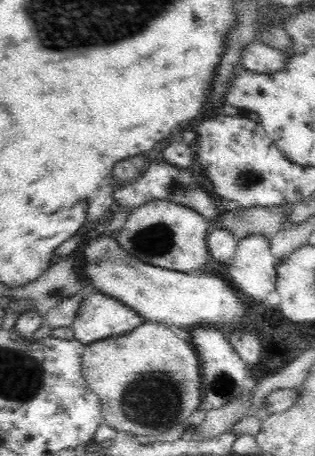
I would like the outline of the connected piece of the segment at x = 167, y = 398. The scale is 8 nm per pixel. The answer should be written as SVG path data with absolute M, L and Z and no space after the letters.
M144 322L128 333L106 337L85 345L82 353L83 375L89 387L98 395L104 424L137 438L154 438L172 426L187 425L194 410L203 400L198 353L192 342L183 341L166 326Z

